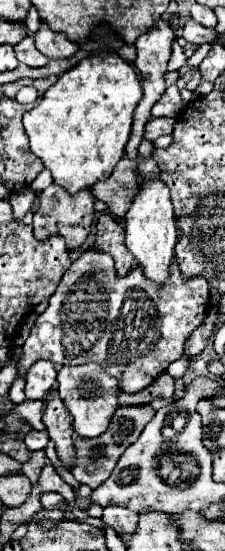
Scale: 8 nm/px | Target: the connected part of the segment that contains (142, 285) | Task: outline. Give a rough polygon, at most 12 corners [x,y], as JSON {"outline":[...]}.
{"outline":[[83,250],[23,344],[139,392],[183,356],[209,284]]}

